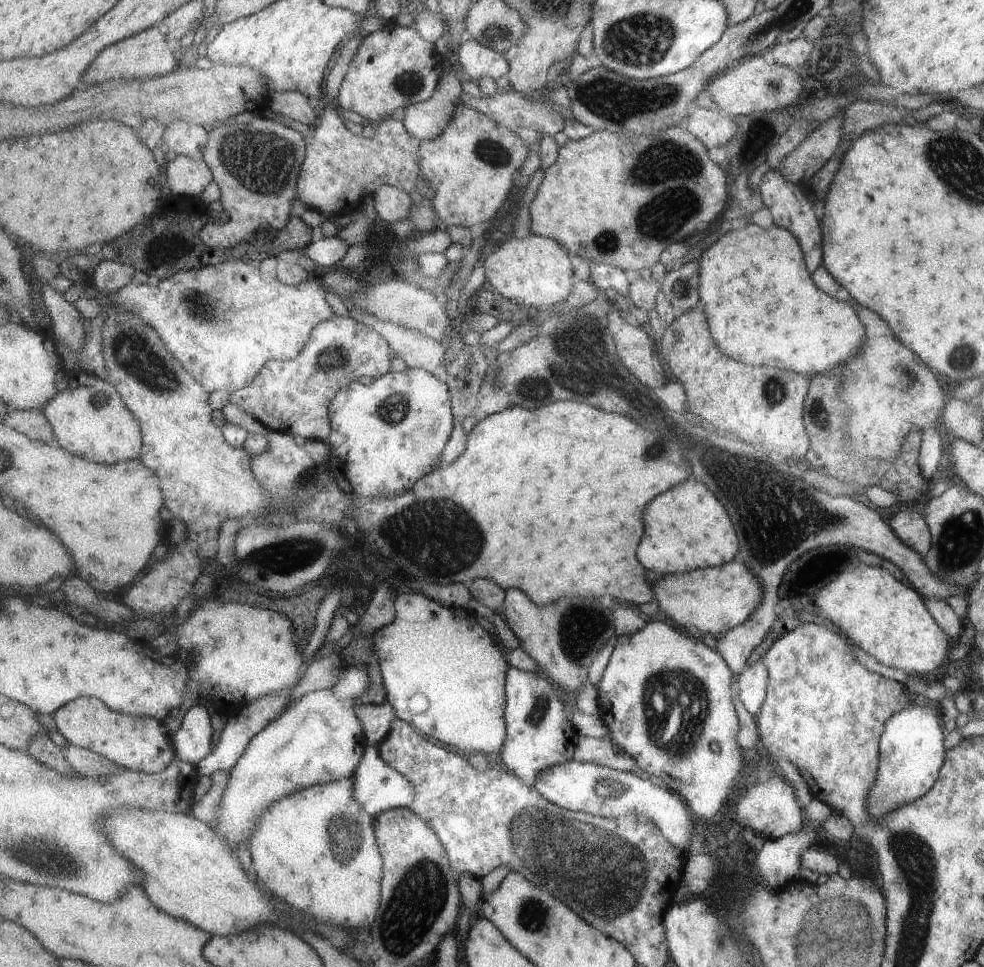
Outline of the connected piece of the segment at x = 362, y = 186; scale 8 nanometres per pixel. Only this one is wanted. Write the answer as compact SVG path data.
M327 100L327 108L314 126L314 137L307 146L307 155L299 176L298 198L324 218L333 218L355 214L363 207L364 200L373 197L376 190L383 185L393 185L411 194L413 190L417 190L417 176L422 171L420 150L421 141L405 128L400 116L380 119L376 135L370 139L363 138L351 134L345 128L345 120L337 116Z

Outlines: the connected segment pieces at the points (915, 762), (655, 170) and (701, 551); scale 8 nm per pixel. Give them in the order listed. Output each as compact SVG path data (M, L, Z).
M916 704L909 706L896 715L890 716L885 721L884 726L885 730L883 730L881 740L879 740L879 768L877 768L875 784L873 784L866 800L866 811L869 812L871 818L883 816L885 812L889 812L889 808L895 808L899 802L903 804L903 802L909 802L909 800L923 796L933 786L933 782L937 780L937 770L943 764L945 754L942 743L945 730L936 719L936 705L933 710L918 707Z
M683 124L674 125L652 135L638 135L634 132L623 131L621 133L612 133L608 130L594 131L591 136L583 140L571 141L569 140L560 148L560 155L557 162L550 166L544 176L542 183L539 185L537 193L532 200L530 212L530 227L531 234L549 237L556 240L561 246L565 247L572 255L577 254L581 258L589 258L591 264L611 265L631 276L636 276L643 268L652 269L660 262L662 252L667 250L667 246L673 242L685 242L689 235L700 232L704 226L697 226L701 222L711 222L725 206L727 192L725 192L725 174L719 166L715 166L713 162L709 162L707 158L707 150L701 142L697 142L697 137L690 131L685 130Z
M687 480L649 504L649 512L645 512L645 540L641 540L636 555L647 570L661 577L716 567L721 562L731 561L737 552L737 538L733 532L715 496L695 480Z

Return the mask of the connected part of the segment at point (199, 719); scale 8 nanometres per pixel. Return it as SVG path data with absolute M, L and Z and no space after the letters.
M197 705L188 710L181 727L174 735L177 756L197 766L213 751L213 726L207 707Z

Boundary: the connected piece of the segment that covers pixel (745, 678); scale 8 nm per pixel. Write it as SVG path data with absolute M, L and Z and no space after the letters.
M760 660L746 665L737 676L737 698L745 710L754 718L759 714L763 699L766 695L768 681L766 668Z

